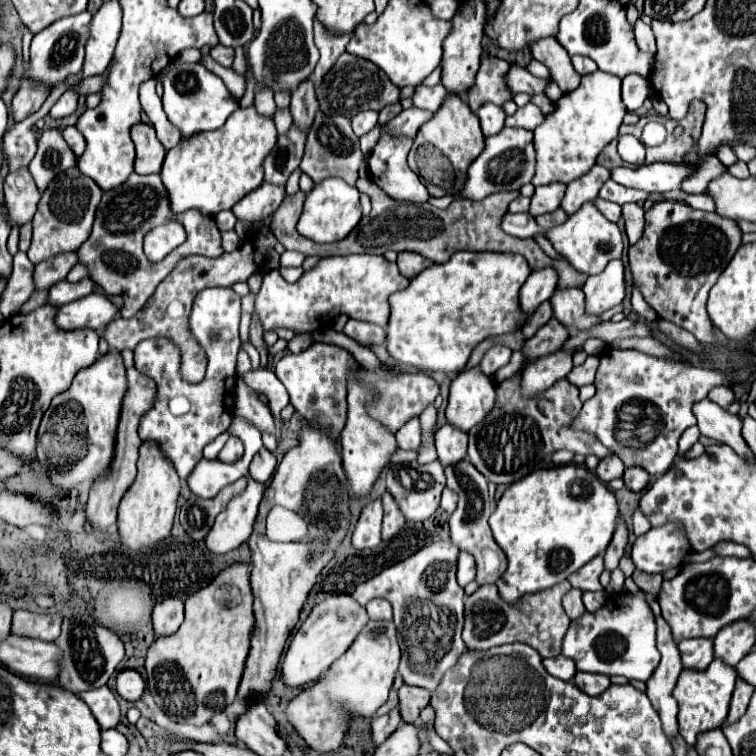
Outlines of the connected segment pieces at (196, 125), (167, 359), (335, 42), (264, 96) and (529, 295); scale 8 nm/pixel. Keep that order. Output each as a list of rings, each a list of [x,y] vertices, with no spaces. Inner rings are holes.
[[[196,62],[196,64],[170,64],[158,76],[162,78],[162,86],[164,86],[164,96],[162,96],[164,112],[166,112],[168,120],[176,128],[182,130],[184,138],[198,134],[198,132],[204,132],[204,130],[222,128],[226,118],[238,108],[232,94],[224,86],[222,78],[218,78],[216,74],[206,70],[200,62]]]
[[[206,288],[196,296],[194,306],[192,306],[192,314],[190,314],[190,330],[208,354],[206,378],[200,384],[188,384],[188,382],[180,380],[180,370],[178,370],[180,368],[180,354],[178,354],[178,348],[174,348],[174,344],[168,338],[148,338],[148,340],[142,340],[134,348],[136,368],[156,382],[154,404],[140,418],[138,434],[140,434],[142,440],[154,440],[154,442],[160,444],[162,452],[174,462],[176,472],[182,480],[200,462],[202,448],[208,442],[212,442],[218,434],[226,432],[230,422],[232,422],[232,416],[234,416],[234,384],[236,384],[236,354],[240,350],[238,322],[240,322],[240,296],[232,288]],[[178,402],[190,402],[190,410],[186,412],[186,408],[178,408]]]
[[[318,20],[314,24],[314,42],[320,50],[320,60],[314,68],[314,74],[312,78],[320,84],[324,74],[334,66],[334,62],[338,60],[340,54],[346,52],[346,44],[350,40],[350,34],[344,34],[344,36],[332,36]]]
[[[260,86],[258,92],[256,92],[254,106],[256,106],[256,110],[258,110],[262,116],[274,116],[276,102],[274,102],[274,92],[272,92],[272,88]]]
[[[552,266],[532,272],[520,290],[520,309],[528,316],[532,315],[544,300],[550,300],[556,292],[556,282],[558,274]]]

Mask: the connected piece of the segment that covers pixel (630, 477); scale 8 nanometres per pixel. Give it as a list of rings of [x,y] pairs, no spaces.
[[[626,468],[622,478],[632,492],[642,492],[650,482],[650,474],[644,468]]]

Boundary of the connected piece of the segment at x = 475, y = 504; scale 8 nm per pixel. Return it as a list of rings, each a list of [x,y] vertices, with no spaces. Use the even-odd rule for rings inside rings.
[[[464,458],[452,466],[444,468],[446,474],[446,486],[452,492],[458,492],[458,510],[450,516],[450,536],[452,540],[466,552],[470,552],[476,558],[476,566],[478,566],[478,574],[476,574],[476,582],[480,586],[484,584],[494,584],[502,578],[504,570],[506,570],[506,556],[502,552],[502,548],[494,542],[490,526],[488,526],[488,518],[492,514],[490,510],[490,498],[488,498],[488,480]],[[500,564],[502,564],[502,572],[500,572]]]

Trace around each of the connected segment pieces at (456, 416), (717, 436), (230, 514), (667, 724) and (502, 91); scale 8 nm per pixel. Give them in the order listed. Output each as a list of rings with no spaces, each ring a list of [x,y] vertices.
[[[480,368],[460,372],[450,384],[450,400],[446,406],[446,420],[468,432],[482,422],[496,404],[494,384]]]
[[[708,398],[696,402],[692,406],[692,412],[698,418],[698,428],[704,436],[732,446],[740,456],[754,458],[752,450],[748,448],[748,444],[740,436],[742,420],[738,416],[730,414],[728,410],[720,408],[716,402],[712,402]]]
[[[250,478],[246,490],[228,502],[226,510],[218,514],[210,534],[206,536],[210,552],[226,554],[248,540],[248,536],[252,534],[254,520],[258,516],[258,504],[262,500],[264,490],[266,484],[260,484]]]
[[[654,610],[654,614],[656,614],[656,624],[658,624],[658,650],[662,654],[662,660],[660,660],[658,668],[654,670],[654,674],[650,676],[650,680],[646,682],[646,686],[648,686],[646,694],[662,718],[666,736],[672,738],[678,734],[678,722],[676,722],[678,704],[672,698],[672,690],[682,672],[682,662],[680,662],[678,644],[672,638],[670,626],[662,618],[660,610]]]
[[[482,56],[482,64],[476,76],[474,88],[468,92],[468,106],[472,112],[476,112],[482,104],[496,104],[502,106],[504,102],[512,100],[512,92],[506,86],[506,74],[510,70],[510,64],[506,60]]]

